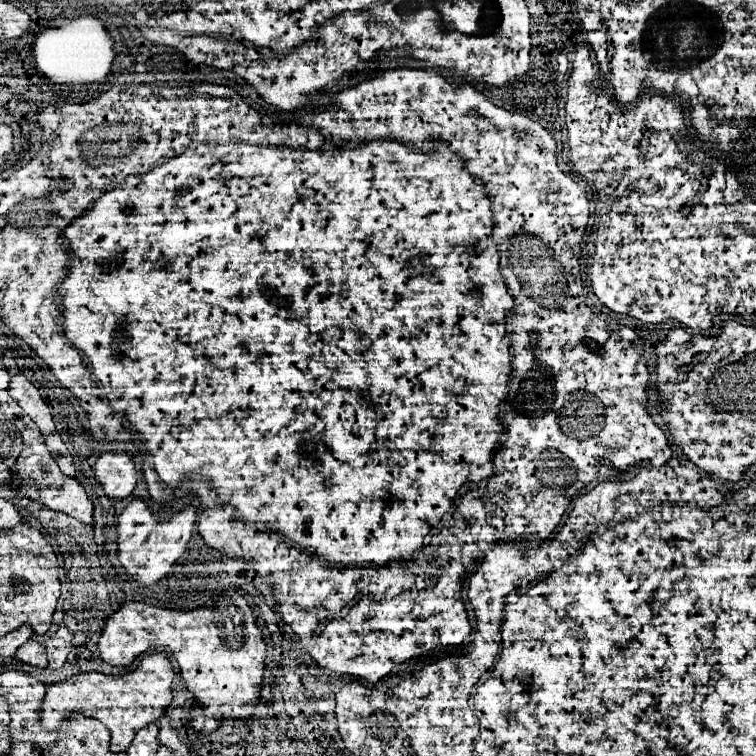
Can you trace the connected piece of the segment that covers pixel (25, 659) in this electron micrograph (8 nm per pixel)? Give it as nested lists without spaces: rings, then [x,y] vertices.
[[[28,641],[24,643],[18,651],[16,651],[16,659],[28,665],[36,665],[36,667],[46,667],[46,647],[42,647],[42,643],[38,641]]]

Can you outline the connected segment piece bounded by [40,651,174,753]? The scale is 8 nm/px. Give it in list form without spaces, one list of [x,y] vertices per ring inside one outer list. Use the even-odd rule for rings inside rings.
[[[150,653],[140,659],[138,667],[130,673],[122,675],[104,675],[104,673],[78,673],[62,683],[52,683],[46,689],[42,711],[40,711],[40,725],[46,731],[54,731],[60,725],[60,719],[64,719],[70,713],[84,713],[88,717],[94,717],[102,721],[110,733],[112,733],[112,745],[110,749],[114,753],[126,751],[136,735],[138,729],[154,723],[160,719],[164,709],[172,703],[172,679],[174,679],[174,667],[168,659],[168,655],[162,653]]]

